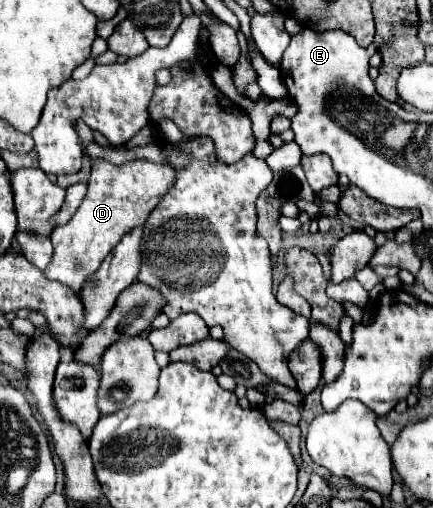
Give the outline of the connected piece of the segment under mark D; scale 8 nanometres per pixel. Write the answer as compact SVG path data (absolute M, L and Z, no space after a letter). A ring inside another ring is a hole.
M97 157L91 165L91 175L87 181L87 195L79 205L73 219L65 225L55 227L51 233L53 259L45 269L47 279L61 281L71 289L79 291L87 275L95 273L109 251L121 241L125 233L133 227L143 225L149 213L159 205L163 195L175 185L175 169L163 163L149 159L135 159L123 165L113 165L111 161ZM75 265L83 265L83 271L77 271Z

